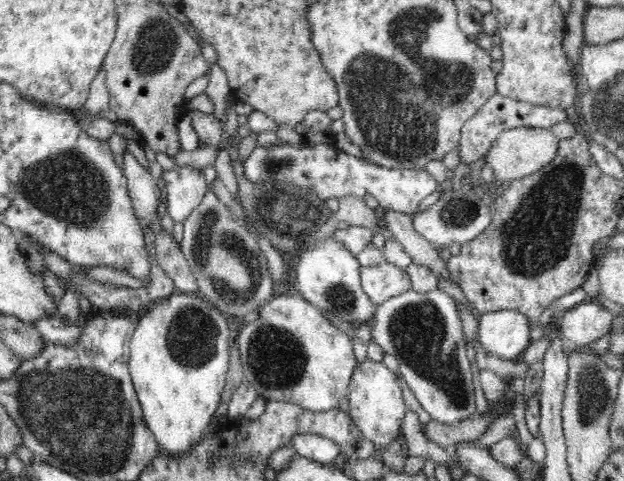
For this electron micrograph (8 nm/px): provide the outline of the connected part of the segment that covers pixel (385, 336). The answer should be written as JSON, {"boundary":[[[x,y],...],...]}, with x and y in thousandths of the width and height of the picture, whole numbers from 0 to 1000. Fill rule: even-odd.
{"boundary":[[[704,599],[694,607],[673,611],[662,601],[641,613],[631,613],[603,638],[601,663],[596,674],[596,707],[612,721],[619,736],[635,742],[639,773],[654,796],[676,848],[689,861],[691,869],[712,879],[728,881],[740,877],[745,869],[763,863],[763,815],[753,751],[747,738],[747,696],[740,688],[740,665],[734,628],[729,628],[715,607]]]}

